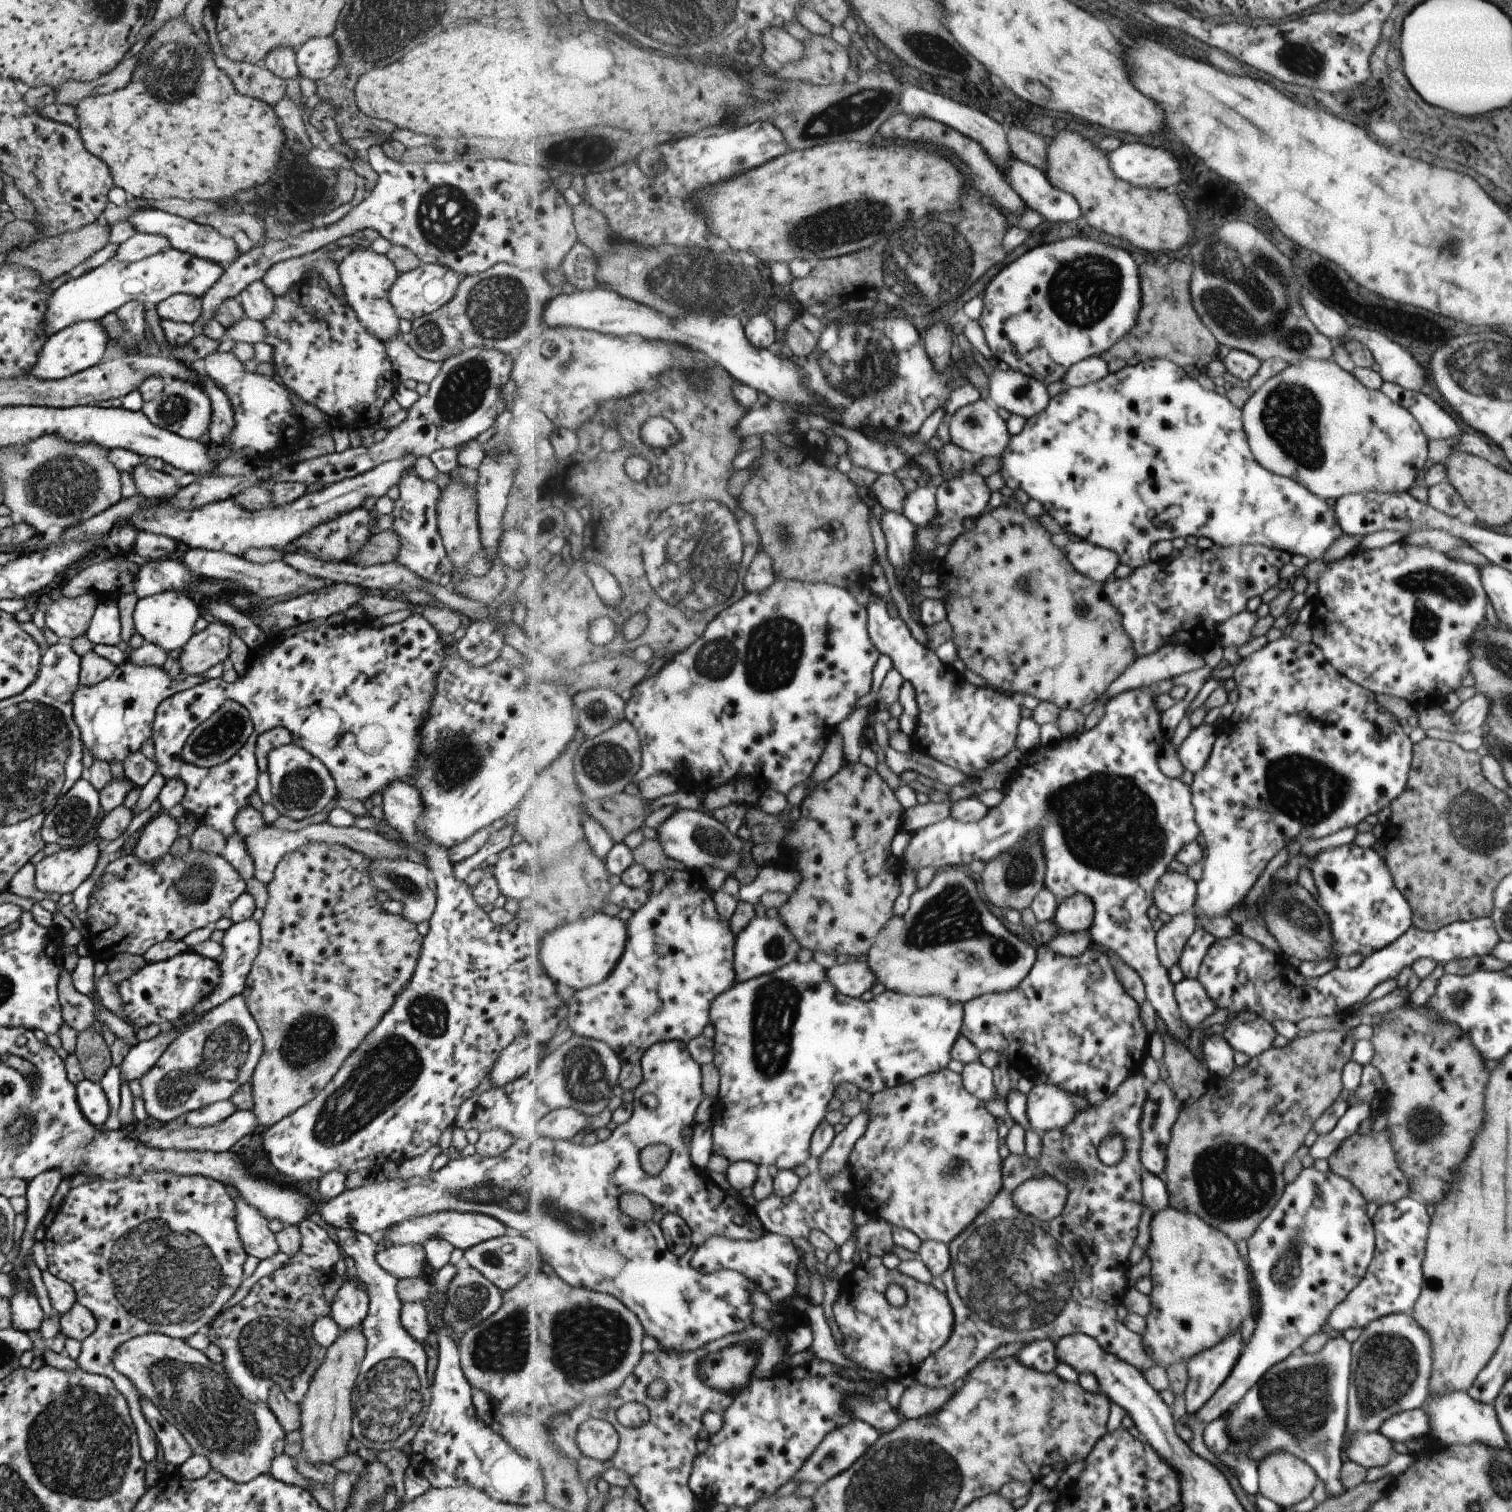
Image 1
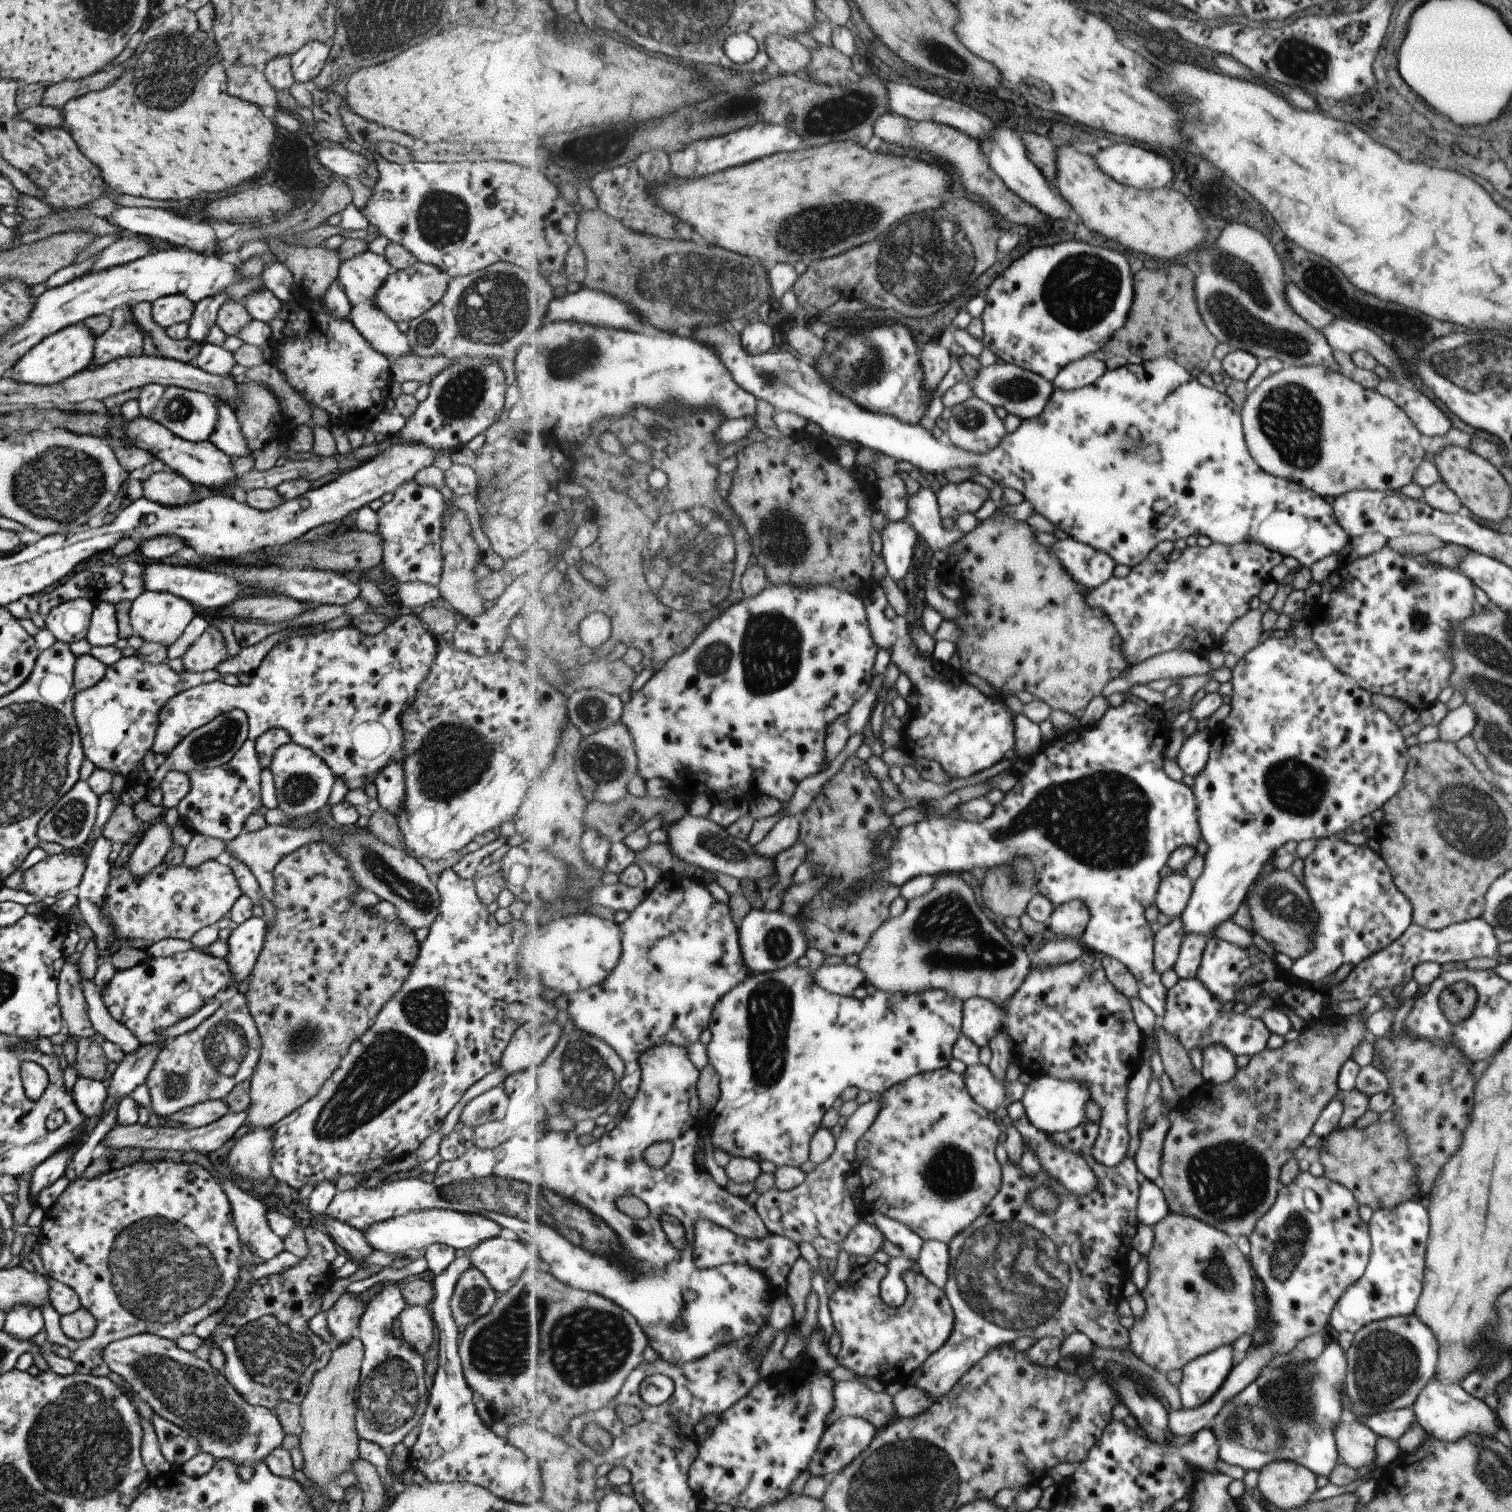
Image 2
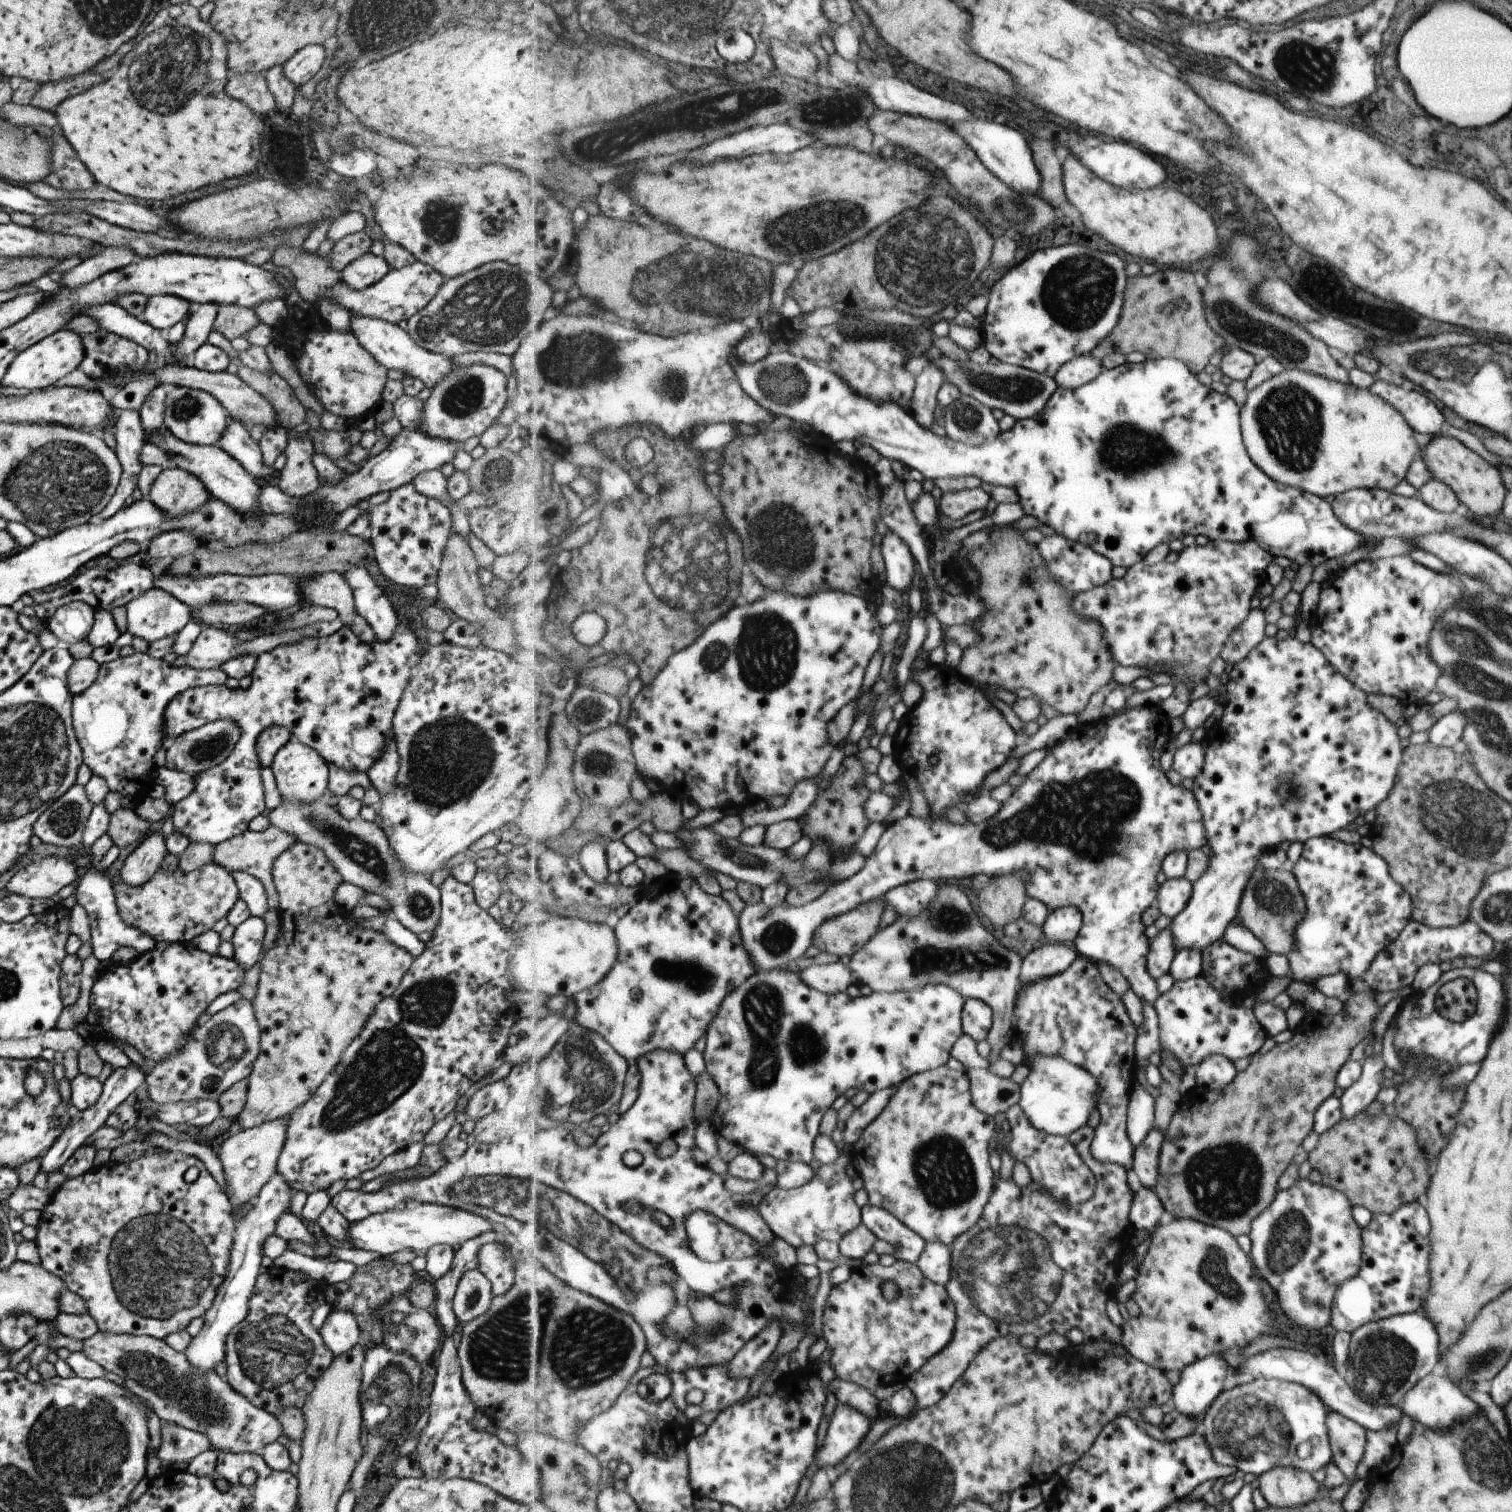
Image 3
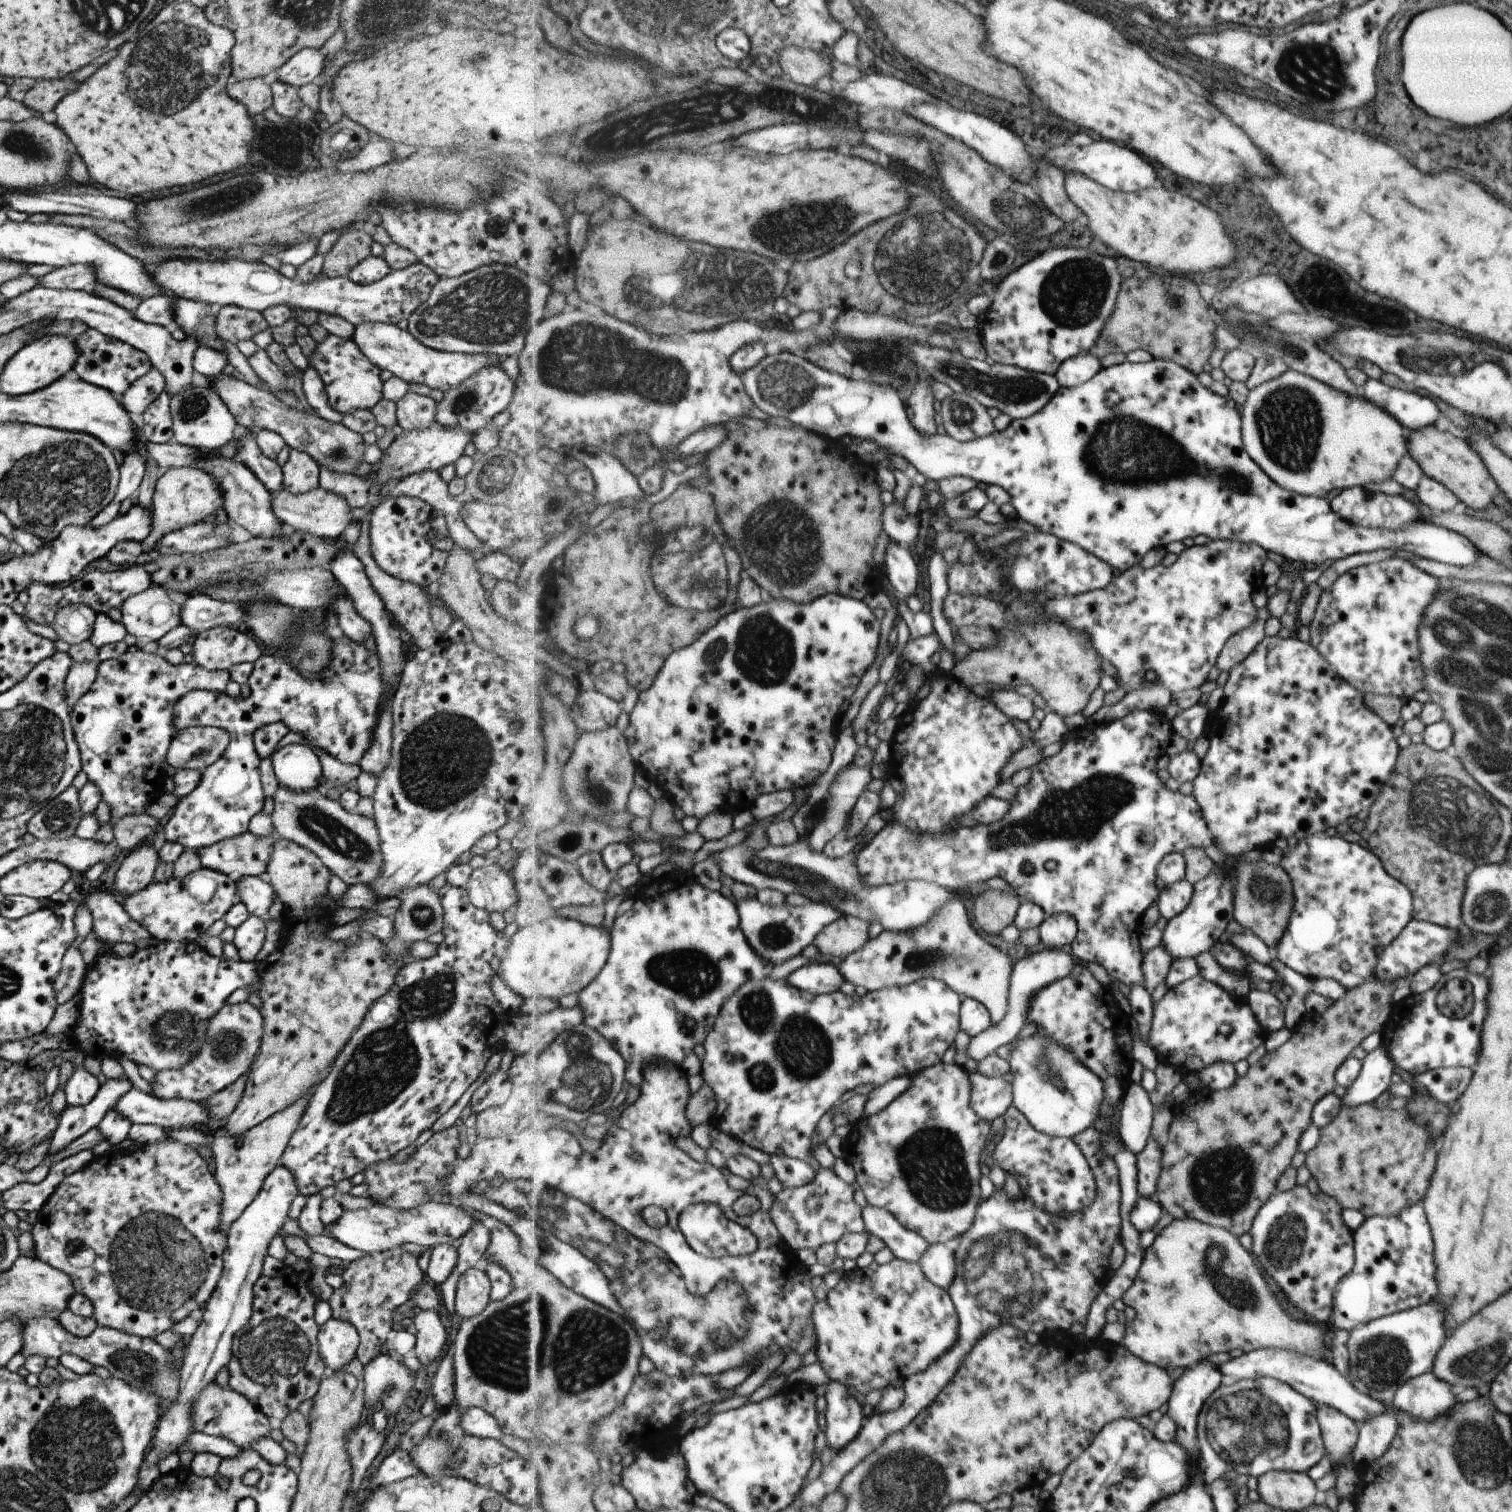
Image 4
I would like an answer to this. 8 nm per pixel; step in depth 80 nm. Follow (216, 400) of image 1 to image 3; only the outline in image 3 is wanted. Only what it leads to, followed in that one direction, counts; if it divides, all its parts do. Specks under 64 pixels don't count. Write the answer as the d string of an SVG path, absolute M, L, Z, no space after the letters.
M229 416L216 447L233 458L252 478L261 479L262 482L266 482L266 485L277 478L274 474L278 472L275 472L272 466L267 467L261 462L259 446L249 436L248 428Z

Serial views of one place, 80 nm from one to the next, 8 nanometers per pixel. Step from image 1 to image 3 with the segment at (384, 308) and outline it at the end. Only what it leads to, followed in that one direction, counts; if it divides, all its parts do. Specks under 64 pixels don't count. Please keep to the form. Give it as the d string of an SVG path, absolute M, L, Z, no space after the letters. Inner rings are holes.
M367 253L347 264L339 272L340 281L345 282L351 290L363 290L363 288L369 288L371 284L379 282L390 270L382 256ZM350 316L350 332L357 338L359 346L377 362L381 367L389 370L395 368L403 372L405 376L419 379L427 388L433 388L439 380L443 380L449 372L457 370L459 366L451 365L451 358L443 354L428 352L425 348L420 348L406 332L399 326L379 320L379 318L369 318L369 316Z

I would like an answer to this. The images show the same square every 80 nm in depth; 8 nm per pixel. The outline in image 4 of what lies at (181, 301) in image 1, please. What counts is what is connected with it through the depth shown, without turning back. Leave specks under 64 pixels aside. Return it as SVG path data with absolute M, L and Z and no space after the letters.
M165 294L143 298L141 304L131 312L135 320L170 328L173 321L173 298Z

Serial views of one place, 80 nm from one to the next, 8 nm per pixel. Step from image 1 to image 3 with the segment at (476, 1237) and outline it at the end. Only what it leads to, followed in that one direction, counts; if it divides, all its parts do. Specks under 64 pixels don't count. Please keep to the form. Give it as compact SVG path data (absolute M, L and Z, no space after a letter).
M417 1203L393 1211L376 1213L348 1225L347 1244L353 1249L375 1252L381 1258L401 1250L425 1255L431 1246L439 1244L459 1248L465 1240L496 1229L496 1225L487 1222L481 1216L473 1215L465 1210L430 1203Z

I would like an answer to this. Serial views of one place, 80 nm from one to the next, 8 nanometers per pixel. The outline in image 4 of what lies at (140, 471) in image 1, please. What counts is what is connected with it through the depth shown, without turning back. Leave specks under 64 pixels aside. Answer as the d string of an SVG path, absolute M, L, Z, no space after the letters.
M175 467L164 470L154 485L151 504L151 530L142 543L144 552L154 550L155 542L169 532L196 524L222 512L223 498L219 484L203 470L194 467Z

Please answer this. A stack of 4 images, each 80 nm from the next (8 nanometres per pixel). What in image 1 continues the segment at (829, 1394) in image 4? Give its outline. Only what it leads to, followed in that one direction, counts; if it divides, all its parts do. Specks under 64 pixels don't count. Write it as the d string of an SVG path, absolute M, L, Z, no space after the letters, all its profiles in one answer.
M851 1419L845 1426L837 1426L833 1432L829 1432L829 1435L825 1436L825 1440L821 1442L812 1458L792 1480L800 1483L826 1484L829 1480L856 1464L857 1460L860 1460L861 1456L865 1456L865 1452L868 1452L869 1448L872 1448L879 1438L881 1438L881 1435L871 1424L860 1419Z

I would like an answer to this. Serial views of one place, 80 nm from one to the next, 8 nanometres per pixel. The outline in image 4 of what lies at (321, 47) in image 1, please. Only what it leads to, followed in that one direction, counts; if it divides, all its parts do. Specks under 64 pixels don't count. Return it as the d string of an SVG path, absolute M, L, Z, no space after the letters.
M303 48L277 70L275 80L297 89L320 76L325 62L323 59L319 50Z

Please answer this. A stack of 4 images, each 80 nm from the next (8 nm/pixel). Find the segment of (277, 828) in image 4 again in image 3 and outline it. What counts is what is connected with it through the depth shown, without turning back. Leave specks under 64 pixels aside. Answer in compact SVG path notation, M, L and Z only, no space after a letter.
M320 800L299 807L281 801L276 808L270 810L266 818L270 825L291 834L296 842L319 848L345 883L384 897L390 907L389 915L411 933L432 933L435 929L440 916L438 888L431 884L427 876L409 873L400 867L381 828L373 822L358 817L346 820L334 807L329 807Z

